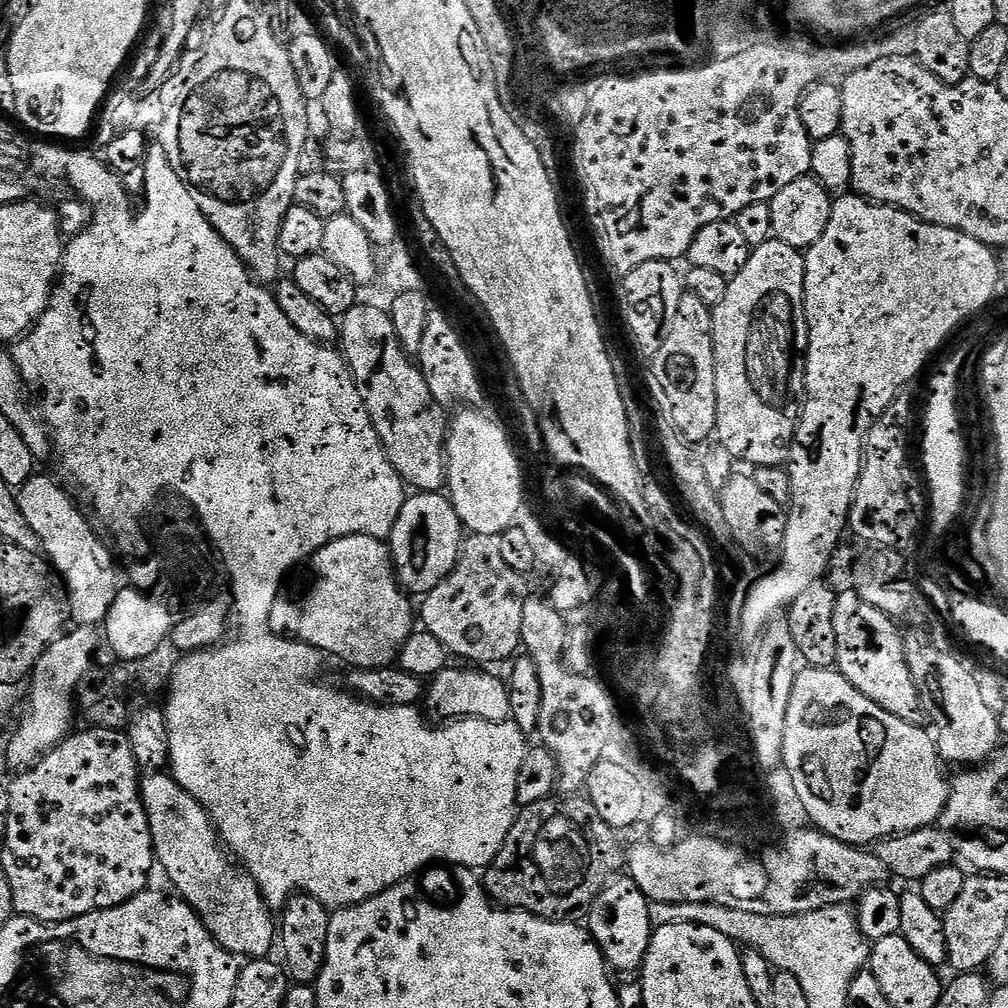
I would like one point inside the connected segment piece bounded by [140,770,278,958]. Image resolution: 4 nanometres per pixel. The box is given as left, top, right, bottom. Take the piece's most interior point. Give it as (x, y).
(187, 844)

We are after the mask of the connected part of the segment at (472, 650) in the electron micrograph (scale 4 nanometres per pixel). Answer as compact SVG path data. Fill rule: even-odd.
M469 535L452 573L423 597L424 605L418 608L419 619L422 624L424 620L423 627L453 657L473 660L476 666L511 661L522 648L522 610L528 596L528 584L524 580L527 580L525 573L513 570L502 559L497 537Z

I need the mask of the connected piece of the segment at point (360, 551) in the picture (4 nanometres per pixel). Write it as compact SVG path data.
M347 536L330 542L311 557L312 585L304 596L296 616L288 620L288 628L299 643L316 649L317 653L329 652L340 660L358 668L387 668L400 659L401 649L412 636L418 616L414 611L409 593L396 578L396 565L392 549L387 543L373 536Z

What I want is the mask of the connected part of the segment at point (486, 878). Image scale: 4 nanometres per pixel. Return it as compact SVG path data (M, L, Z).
M586 798L556 799L534 802L517 811L510 834L483 873L482 883L489 897L496 902L501 900L505 909L530 912L544 920L576 922L591 909L592 903L619 873L616 871L625 867L626 852L623 847L620 849L617 829L602 822L598 810Z

